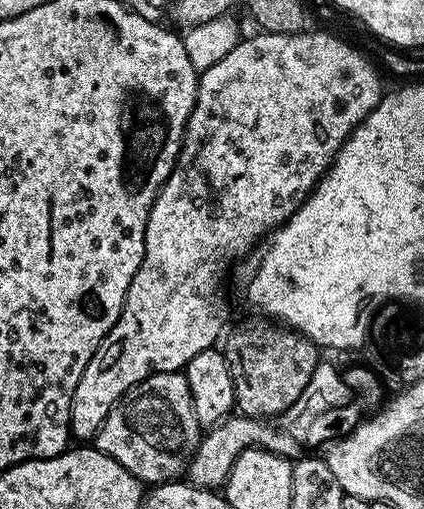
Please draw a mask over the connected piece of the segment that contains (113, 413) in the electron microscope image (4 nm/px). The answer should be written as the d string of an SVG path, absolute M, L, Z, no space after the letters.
M186 372L154 373L132 387L109 411L103 426L93 438L94 448L105 455L117 459L125 471L129 471L138 481L162 483L182 478L188 472L192 455L197 451L201 440L201 426L193 411L193 395L189 395Z

